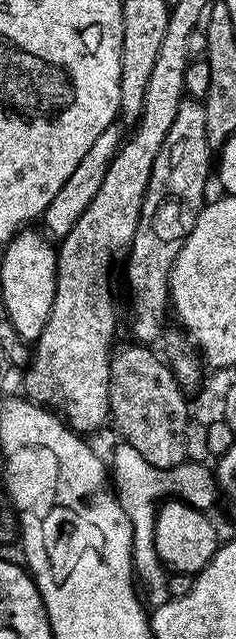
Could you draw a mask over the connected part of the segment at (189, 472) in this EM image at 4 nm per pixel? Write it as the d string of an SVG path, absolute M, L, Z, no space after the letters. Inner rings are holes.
M125 441L119 444L114 451L112 461L110 457L110 465L113 484L117 490L120 490L121 500L131 519L133 572L138 578L147 604L151 608L164 606L168 600L171 600L171 595L168 587L168 571L161 562L157 547L154 546L154 523L157 511L161 503L171 495L182 496L189 504L197 507L206 504L215 497L218 483L207 464L187 461L180 464L178 468L158 468L148 463L132 444Z

